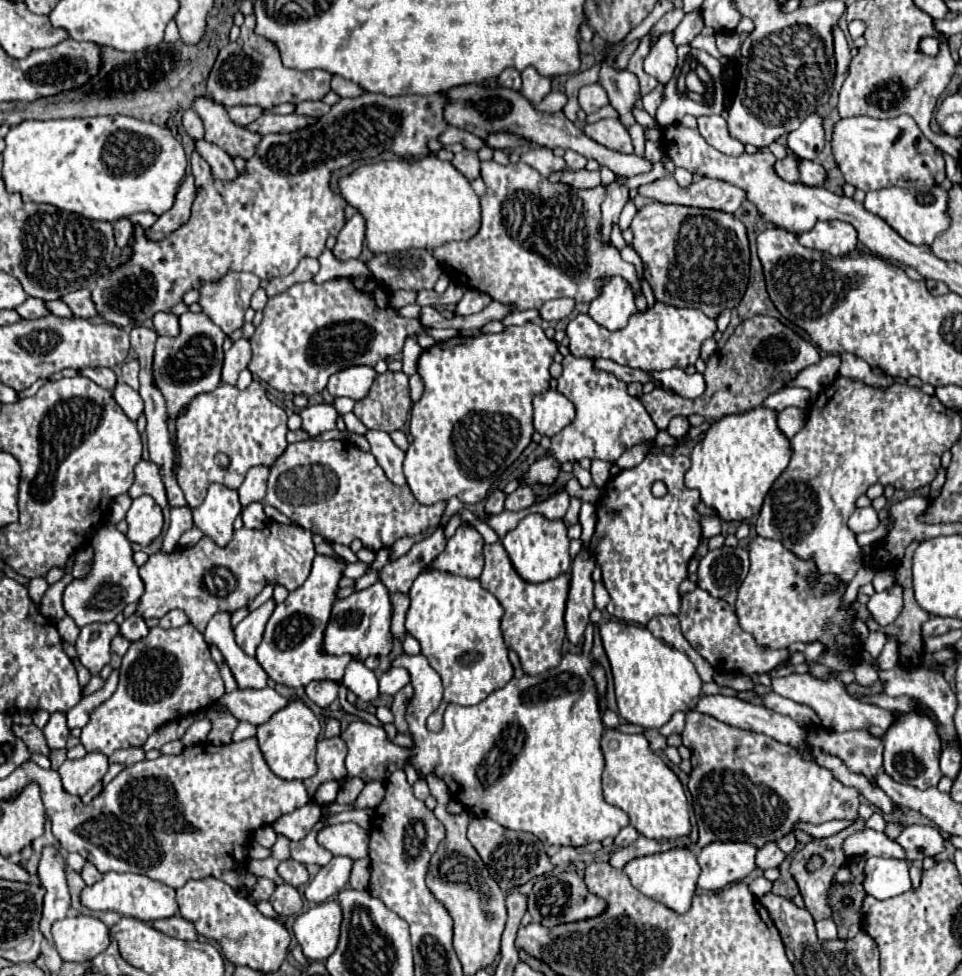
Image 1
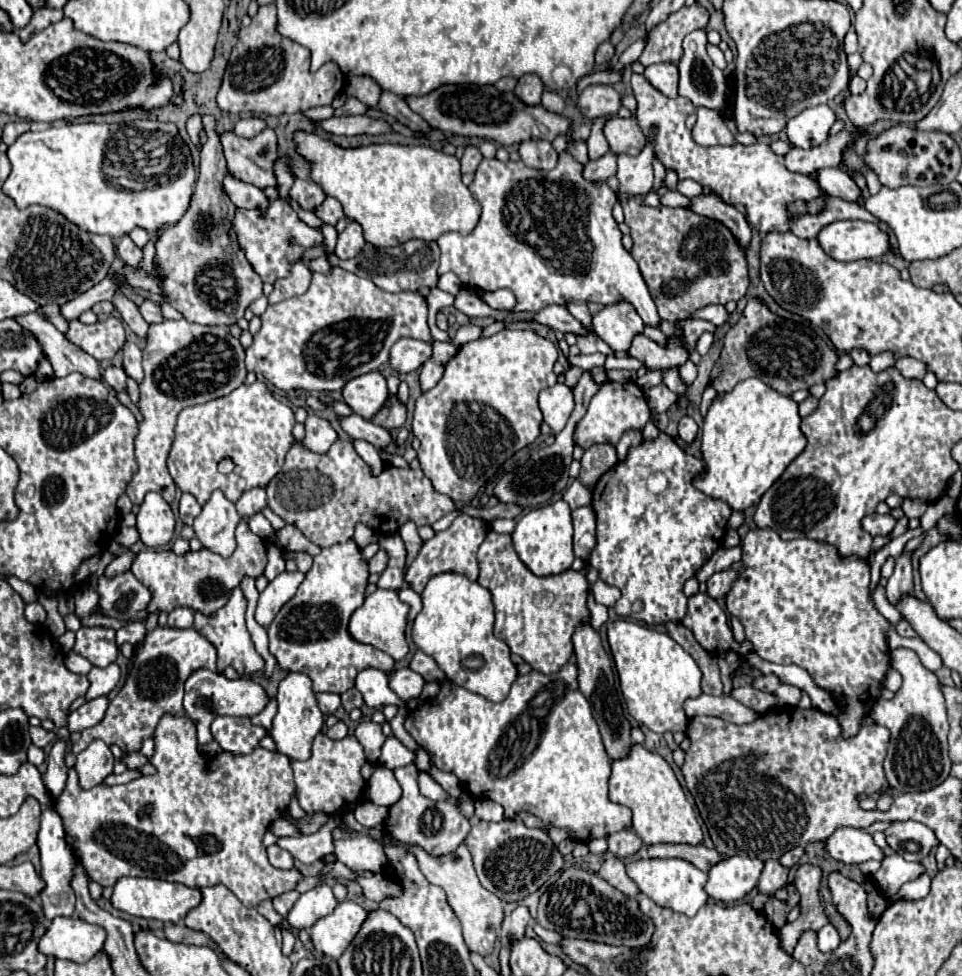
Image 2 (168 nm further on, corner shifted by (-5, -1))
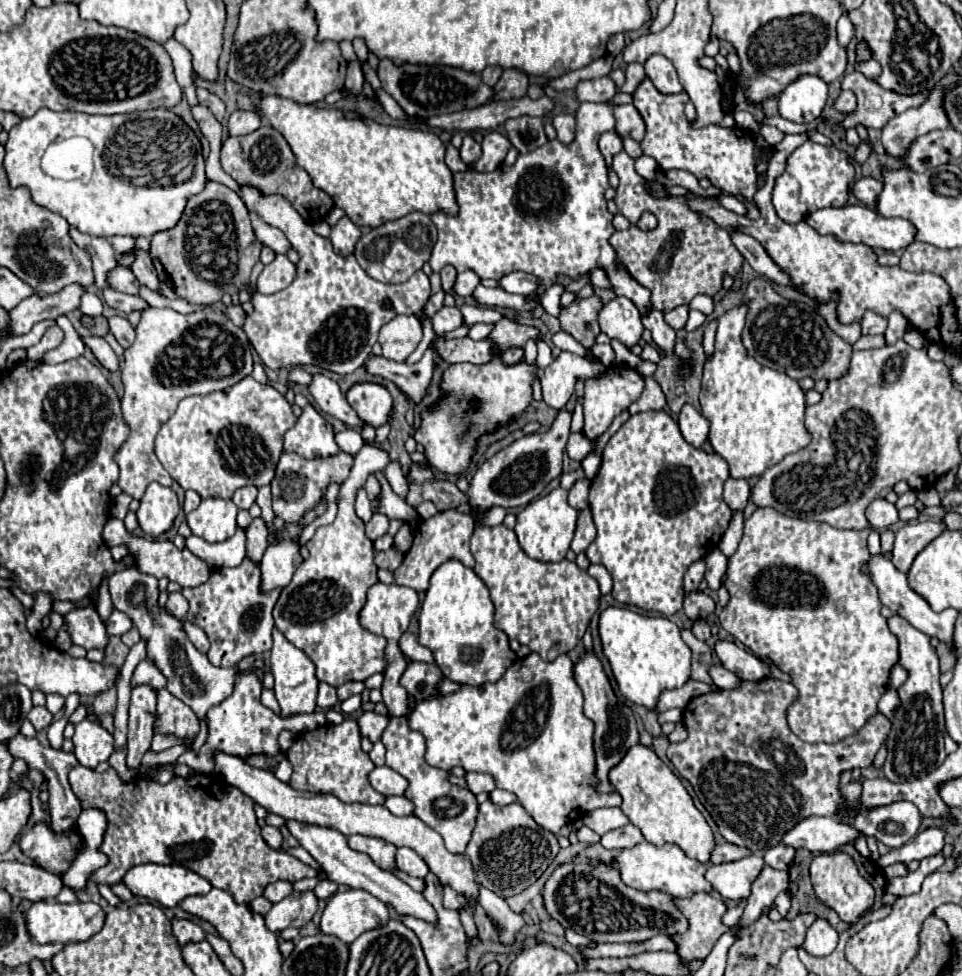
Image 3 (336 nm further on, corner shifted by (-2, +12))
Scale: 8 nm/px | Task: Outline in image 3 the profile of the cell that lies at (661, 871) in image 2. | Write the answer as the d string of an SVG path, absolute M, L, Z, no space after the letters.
M640 842L636 848L626 848L616 856L614 868L618 868L622 880L636 888L636 890L660 890L670 896L680 896L680 898L690 898L696 892L710 892L712 886L704 878L706 864L700 864L698 860L688 858L676 844L664 844L664 846L654 846L650 842Z

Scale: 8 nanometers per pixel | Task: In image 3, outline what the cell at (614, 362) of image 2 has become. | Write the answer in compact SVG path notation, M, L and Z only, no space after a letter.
M594 344L594 346L592 346L592 352L602 360L602 364L604 364L604 366L614 364L614 360L616 360L614 350L612 350L612 346L610 346L610 344Z

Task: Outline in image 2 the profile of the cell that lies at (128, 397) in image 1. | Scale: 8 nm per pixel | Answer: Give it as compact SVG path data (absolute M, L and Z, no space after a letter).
M107 367L103 369L103 379L115 389L115 391L121 391L125 389L125 371L121 367Z

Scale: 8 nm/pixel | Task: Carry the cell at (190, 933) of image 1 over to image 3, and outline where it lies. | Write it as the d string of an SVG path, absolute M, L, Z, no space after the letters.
M174 918L172 920L172 932L174 932L174 936L176 936L176 940L180 944L198 942L198 940L204 938L204 930L198 924L190 922L190 920L178 920L178 918Z

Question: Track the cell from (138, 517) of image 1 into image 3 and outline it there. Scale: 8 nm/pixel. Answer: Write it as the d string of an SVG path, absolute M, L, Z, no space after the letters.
M152 482L148 484L144 496L140 498L140 508L136 510L136 516L142 532L146 536L156 538L172 528L178 510L178 498L172 492L172 488Z

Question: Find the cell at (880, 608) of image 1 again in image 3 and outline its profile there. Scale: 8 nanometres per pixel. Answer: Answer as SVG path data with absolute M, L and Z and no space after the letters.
M916 522L916 524L906 524L896 532L896 540L894 540L894 550L892 550L892 564L900 570L900 572L908 572L912 566L912 560L916 558L916 554L930 544L946 526L940 522Z

